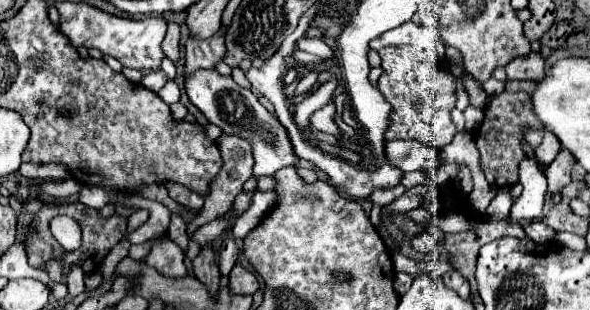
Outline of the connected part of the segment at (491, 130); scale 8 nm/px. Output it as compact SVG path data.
M523 91L517 93L499 93L493 95L485 109L485 119L475 135L477 149L481 153L481 161L485 167L485 179L489 183L517 183L519 181L519 163L525 159L525 131L527 129L543 129L541 121L533 117L529 111L529 95Z

